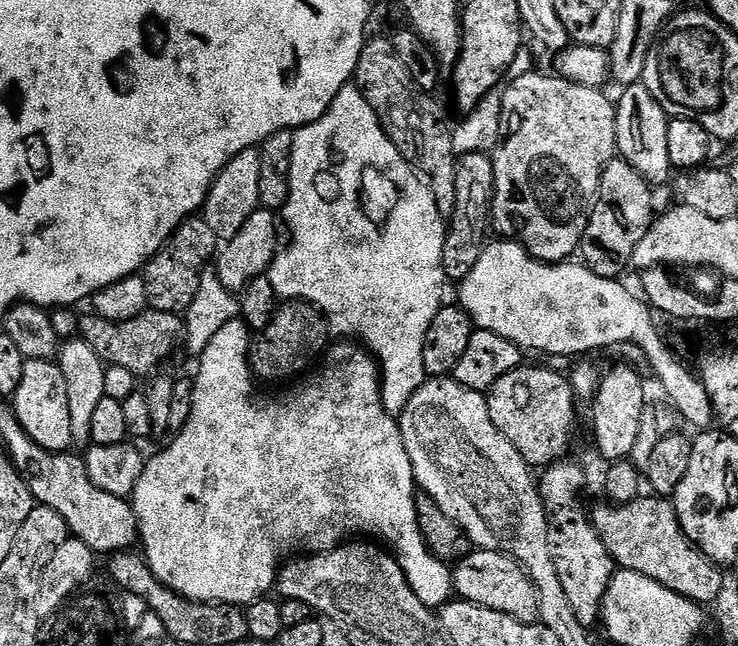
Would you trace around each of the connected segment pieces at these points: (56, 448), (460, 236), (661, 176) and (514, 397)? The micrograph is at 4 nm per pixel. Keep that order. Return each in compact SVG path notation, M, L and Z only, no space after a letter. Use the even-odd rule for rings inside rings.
M50 360L24 361L22 382L14 397L14 411L26 435L47 452L67 453L71 449L68 447L73 447L70 398L66 398L66 378L62 378L59 363Z
M483 153L461 155L456 169L456 207L444 237L444 274L449 281L462 282L478 266L478 258L486 247L484 235L490 228L492 194L496 187L496 175L492 156Z
M642 82L627 85L623 89L620 100L615 101L616 105L616 151L619 159L624 160L642 178L648 181L649 185L664 184L673 179L674 169L670 162L670 138L668 137L668 117L658 106L654 94L646 90Z
M521 366L516 371L498 378L498 382L488 389L488 409L494 426L517 448L522 458L530 466L536 464L552 464L560 460L568 452L572 444L572 400L573 393L570 391L570 384L556 372L548 368L527 368Z

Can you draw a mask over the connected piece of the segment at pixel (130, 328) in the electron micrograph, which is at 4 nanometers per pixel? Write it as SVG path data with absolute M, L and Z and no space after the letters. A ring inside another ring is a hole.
M146 310L126 322L108 321L104 319L96 320L96 333L87 337L90 346L94 346L96 353L104 360L105 365L114 368L125 368L132 372L133 377L140 376L151 377L157 371L156 367L171 354L176 348L176 343L181 343L182 337L186 332L186 324L183 319L175 312L158 312L155 310Z

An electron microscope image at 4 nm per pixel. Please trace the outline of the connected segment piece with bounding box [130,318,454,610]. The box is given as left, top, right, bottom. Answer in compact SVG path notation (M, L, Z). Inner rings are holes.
M240 318L226 322L226 326L222 326L222 330L214 334L210 346L206 346L204 353L198 357L200 373L194 376L193 409L190 410L189 421L186 422L182 431L171 437L173 440L169 448L162 449L153 460L151 457L145 463L142 478L138 478L136 488L131 494L132 513L136 515L138 521L138 540L141 545L144 543L142 556L147 561L150 571L155 574L158 582L188 600L202 604L247 606L256 600L265 599L273 591L282 565L293 554L333 552L338 546L353 538L371 538L373 541L383 542L391 549L397 564L400 564L405 572L410 589L428 609L443 608L449 603L454 592L452 572L449 565L439 560L424 542L424 531L420 529L420 515L416 513L418 487L415 474L412 473L408 452L402 446L400 425L384 409L384 403L380 397L382 377L372 353L352 342L333 343L326 352L326 359L328 358L332 365L313 384L294 389L285 400L267 400L266 397L259 396L255 386L252 385L254 375L249 364L250 338L248 340L248 335L250 335L250 329Z

